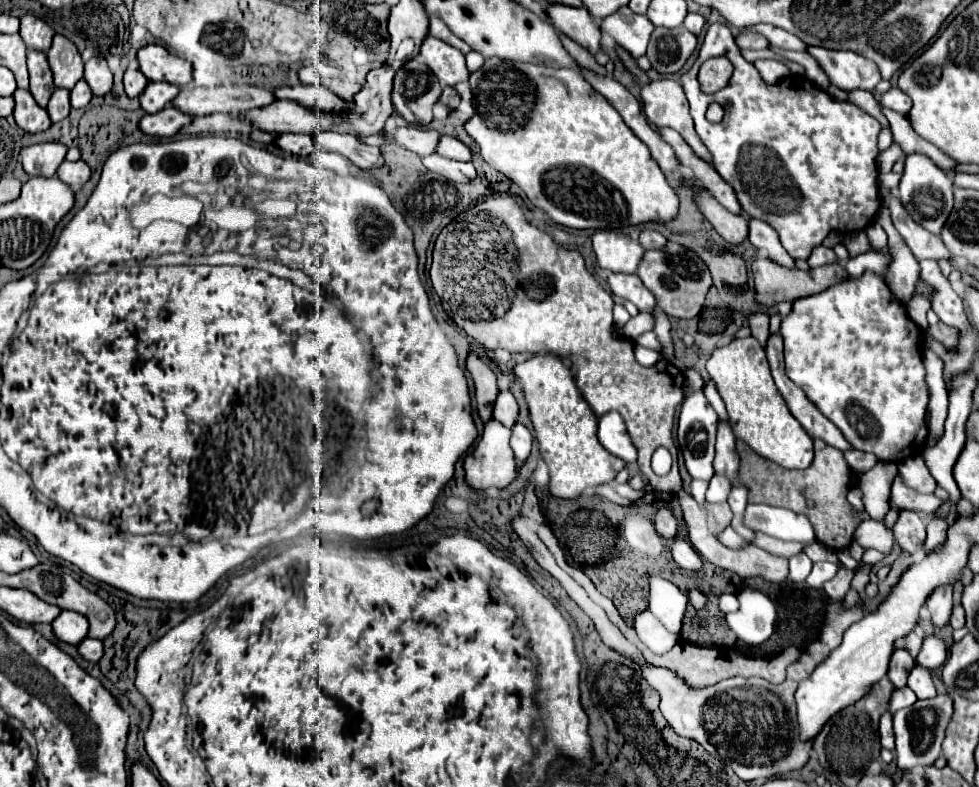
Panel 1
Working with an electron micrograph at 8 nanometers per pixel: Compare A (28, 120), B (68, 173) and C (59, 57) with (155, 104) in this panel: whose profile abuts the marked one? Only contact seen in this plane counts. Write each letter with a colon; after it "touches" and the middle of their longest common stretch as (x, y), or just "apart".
A: apart
B: apart
C: apart

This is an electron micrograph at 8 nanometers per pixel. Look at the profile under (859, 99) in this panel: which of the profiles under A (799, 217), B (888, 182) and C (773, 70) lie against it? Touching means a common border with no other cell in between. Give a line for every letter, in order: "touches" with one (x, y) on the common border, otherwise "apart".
A: touches (865, 112)
B: apart
C: apart

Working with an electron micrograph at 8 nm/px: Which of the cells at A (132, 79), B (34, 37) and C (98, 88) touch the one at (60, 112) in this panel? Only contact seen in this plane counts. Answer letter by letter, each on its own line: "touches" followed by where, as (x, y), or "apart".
A: apart
B: apart
C: apart

